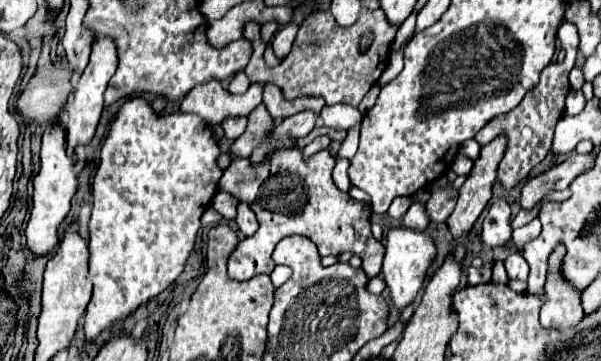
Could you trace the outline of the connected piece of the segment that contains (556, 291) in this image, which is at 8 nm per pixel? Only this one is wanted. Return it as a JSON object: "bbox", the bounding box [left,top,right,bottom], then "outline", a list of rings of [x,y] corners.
{"bbox":[540,244,584,330],"outline":[[[558,244],[548,258],[548,276],[544,286],[546,302],[542,304],[540,312],[540,322],[544,328],[564,330],[576,326],[584,318],[584,310],[580,308],[582,290],[574,288],[562,274],[564,252],[564,244]]]}

